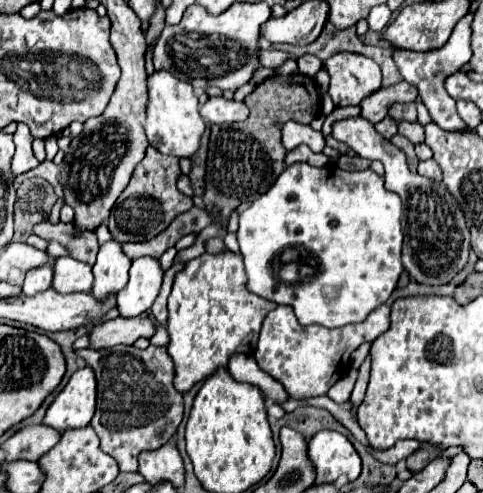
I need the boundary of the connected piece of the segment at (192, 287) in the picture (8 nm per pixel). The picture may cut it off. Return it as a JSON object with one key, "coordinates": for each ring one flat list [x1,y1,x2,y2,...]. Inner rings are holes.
{"coordinates":[[224,249,220,255,202,253,188,261,184,271,176,273,176,283,168,297,168,355,176,367,174,387,186,393,218,367,226,367,232,353,252,355,262,321,274,307,276,303,260,299,260,295,246,289,244,259,240,259,240,253]]}

